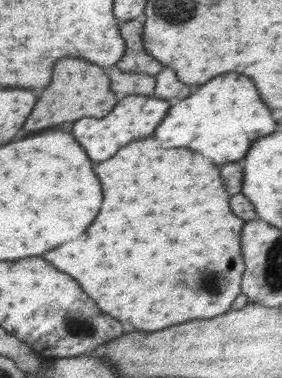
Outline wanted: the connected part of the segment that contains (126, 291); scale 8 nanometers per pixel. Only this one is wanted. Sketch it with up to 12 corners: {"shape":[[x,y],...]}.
{"shape":[[150,137],[42,257],[124,329],[229,312],[245,263],[218,167]]}

